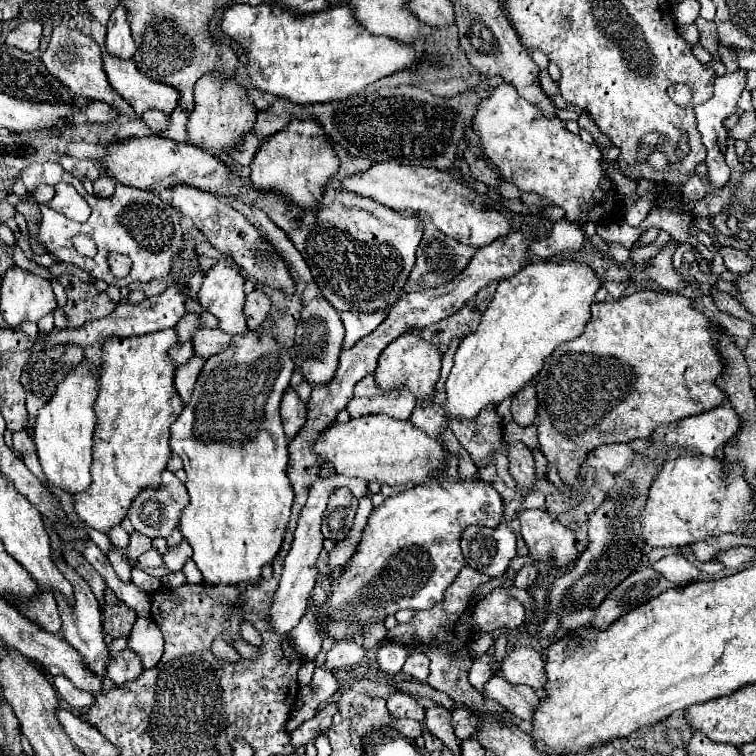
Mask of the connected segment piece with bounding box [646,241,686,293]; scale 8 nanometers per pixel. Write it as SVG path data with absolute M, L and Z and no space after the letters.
M676 241L664 247L664 253L658 253L646 267L648 277L664 291L668 293L678 293L686 287L686 281L678 271L672 267L672 253L676 251Z

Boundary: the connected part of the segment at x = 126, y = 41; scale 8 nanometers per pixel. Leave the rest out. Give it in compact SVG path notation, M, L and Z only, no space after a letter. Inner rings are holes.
M118 5L108 21L108 35L106 35L106 51L124 59L132 59L136 47L130 35L130 25L126 19L126 7Z

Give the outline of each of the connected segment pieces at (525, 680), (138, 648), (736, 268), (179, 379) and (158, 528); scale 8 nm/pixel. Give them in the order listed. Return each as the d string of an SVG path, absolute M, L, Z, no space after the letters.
M514 647L502 659L500 671L508 683L522 683L532 689L542 689L546 683L544 661L532 647Z
M138 617L128 637L128 649L140 655L144 669L154 667L164 653L164 639L158 625L152 619Z
M724 247L724 249L720 249L720 255L724 257L726 269L730 269L734 273L748 273L752 269L752 259L740 249Z
M194 355L186 365L180 365L176 369L176 377L174 377L174 383L176 383L176 389L184 401L184 405L190 403L190 395L194 391L194 385L196 385L196 379L198 379L198 373L202 371L202 365L206 363L204 357L198 357Z
M164 471L158 487L144 487L128 509L132 527L148 537L168 537L180 523L180 511L188 503L186 485L172 473Z

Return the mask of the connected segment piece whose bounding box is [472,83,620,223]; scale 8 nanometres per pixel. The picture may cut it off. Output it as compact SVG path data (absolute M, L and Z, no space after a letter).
M498 85L494 93L482 101L478 107L478 113L474 117L474 131L480 135L486 155L490 161L500 169L500 175L504 181L516 185L524 193L536 193L542 199L546 199L550 205L562 207L566 211L568 221L600 221L600 219L612 219L618 215L620 207L600 207L598 195L602 193L602 179L606 177L602 153L596 145L584 143L580 135L574 135L566 129L566 123L560 117L546 117L536 105L530 105L526 99L522 99L512 85Z

